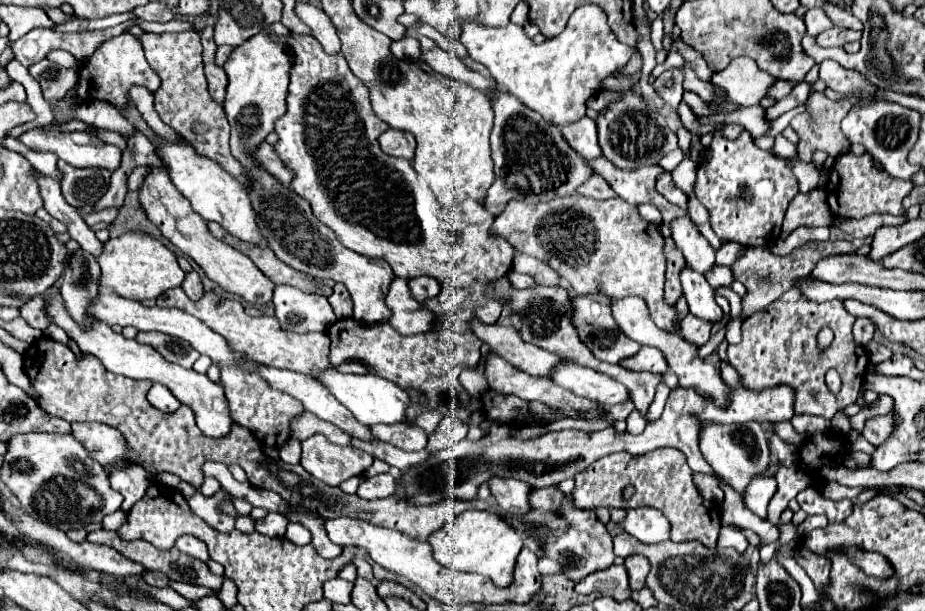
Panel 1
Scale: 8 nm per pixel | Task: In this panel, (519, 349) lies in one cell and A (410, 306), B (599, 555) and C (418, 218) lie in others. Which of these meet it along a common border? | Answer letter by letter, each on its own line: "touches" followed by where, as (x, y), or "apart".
A: apart
B: apart
C: touches (474, 330)

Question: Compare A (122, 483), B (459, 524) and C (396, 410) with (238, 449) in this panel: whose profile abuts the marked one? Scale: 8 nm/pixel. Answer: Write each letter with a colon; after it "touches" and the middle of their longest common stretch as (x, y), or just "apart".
A: touches (146, 470)
B: touches (451, 520)
C: apart

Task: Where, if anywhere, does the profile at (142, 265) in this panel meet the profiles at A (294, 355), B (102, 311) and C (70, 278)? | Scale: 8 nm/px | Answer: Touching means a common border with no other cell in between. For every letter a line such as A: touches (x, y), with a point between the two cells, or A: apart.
A: touches (168, 289)
B: touches (119, 295)
C: touches (97, 271)

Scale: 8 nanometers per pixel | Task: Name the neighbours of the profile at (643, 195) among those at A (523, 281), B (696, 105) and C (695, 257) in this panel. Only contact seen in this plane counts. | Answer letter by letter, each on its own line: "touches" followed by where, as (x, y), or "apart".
A: apart
B: apart
C: touches (675, 219)

